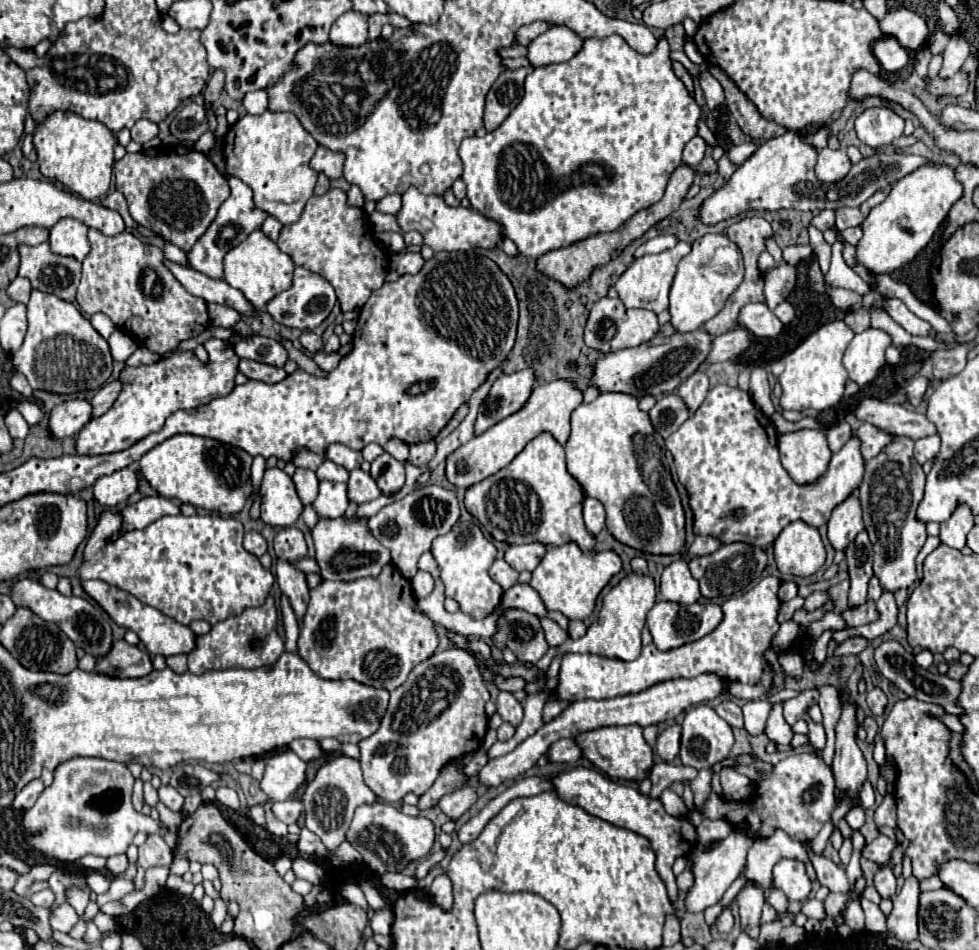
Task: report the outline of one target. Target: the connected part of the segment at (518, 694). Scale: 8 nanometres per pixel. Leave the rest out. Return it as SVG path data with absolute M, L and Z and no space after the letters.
M510 677L510 681L494 681L500 691L512 693L520 703L526 701L526 693L522 693L522 677Z

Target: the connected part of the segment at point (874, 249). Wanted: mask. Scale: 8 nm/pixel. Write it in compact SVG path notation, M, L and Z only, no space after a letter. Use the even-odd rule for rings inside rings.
M926 163L902 177L888 197L870 209L862 223L864 237L856 247L858 261L862 261L874 273L892 273L904 263L912 261L932 239L940 223L950 213L952 205L962 197L962 183L956 179L956 171L944 163Z

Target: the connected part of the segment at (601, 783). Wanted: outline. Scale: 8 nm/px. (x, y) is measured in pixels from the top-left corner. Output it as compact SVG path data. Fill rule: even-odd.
M576 767L572 771L558 773L552 777L552 785L564 801L568 801L572 805L580 803L580 807L586 809L590 815L600 817L616 827L624 827L624 829L630 829L630 831L646 837L652 843L652 849L656 853L656 869L658 869L662 881L666 883L666 887L672 891L672 893L668 893L670 901L678 899L678 893L674 893L678 887L676 887L676 879L672 875L672 865L678 857L686 857L694 849L694 845L698 843L696 827L686 817L668 815L664 811L660 799L652 799L650 795L642 795L634 787L618 785L594 769Z

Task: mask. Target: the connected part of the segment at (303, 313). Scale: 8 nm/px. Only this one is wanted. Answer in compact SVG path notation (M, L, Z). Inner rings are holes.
M296 267L294 269L294 281L292 281L292 287L278 293L274 299L268 301L266 305L266 311L272 315L274 321L278 321L280 325L286 325L286 327L294 327L294 329L314 329L318 327L332 311L336 303L336 293L334 293L334 287L318 273L310 271L310 269L304 269L304 267Z

